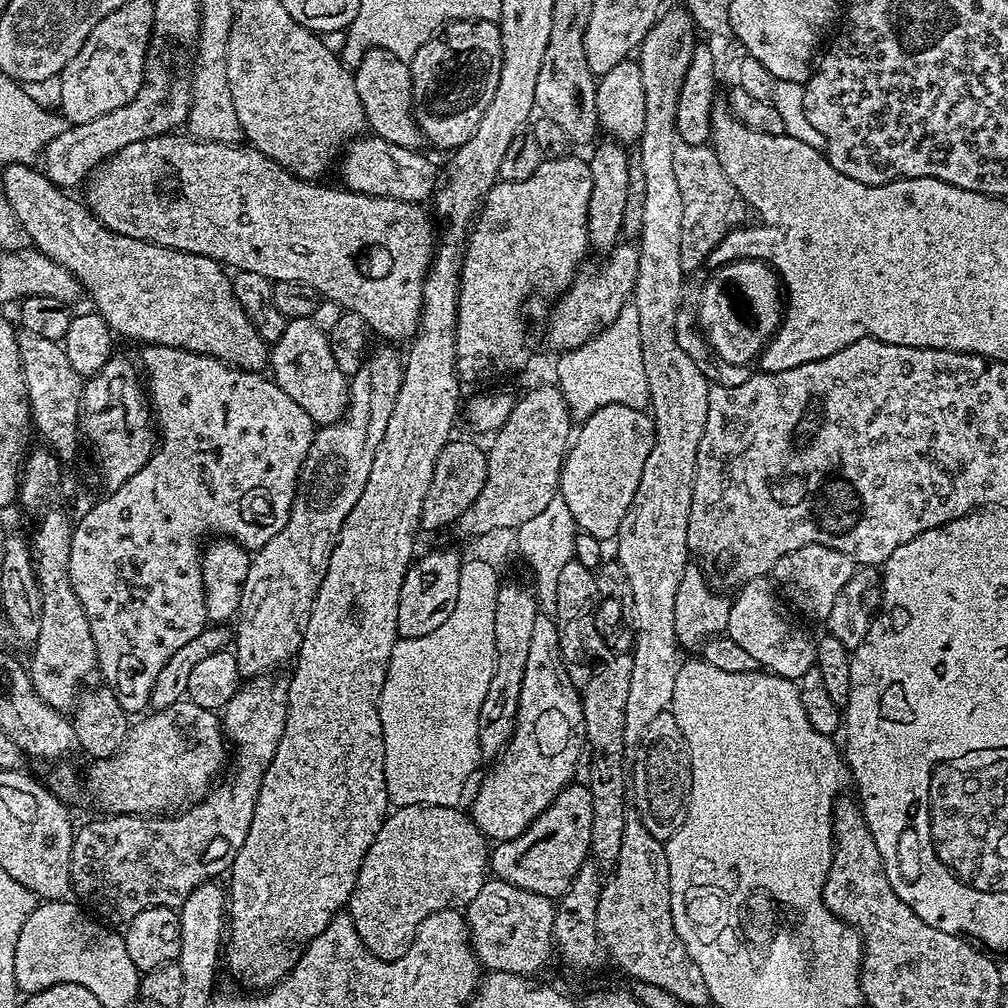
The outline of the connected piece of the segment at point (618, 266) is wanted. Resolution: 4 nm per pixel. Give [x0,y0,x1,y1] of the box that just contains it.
[548,243,640,354]

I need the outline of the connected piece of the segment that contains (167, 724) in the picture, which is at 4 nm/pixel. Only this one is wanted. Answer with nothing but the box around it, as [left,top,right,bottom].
[88,698,225,814]

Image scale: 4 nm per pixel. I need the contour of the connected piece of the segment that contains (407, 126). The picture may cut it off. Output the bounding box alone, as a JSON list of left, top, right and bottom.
[354,48,426,149]

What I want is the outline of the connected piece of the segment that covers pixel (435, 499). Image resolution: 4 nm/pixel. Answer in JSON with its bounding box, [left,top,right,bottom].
[420,439,487,533]

